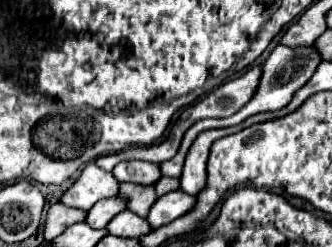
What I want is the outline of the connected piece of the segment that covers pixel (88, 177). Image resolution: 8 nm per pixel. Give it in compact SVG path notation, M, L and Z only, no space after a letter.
M93 162L87 164L81 172L81 176L75 180L75 184L61 196L61 204L69 208L89 210L97 200L111 198L117 194L119 182L113 178L111 172L105 172L97 168Z

